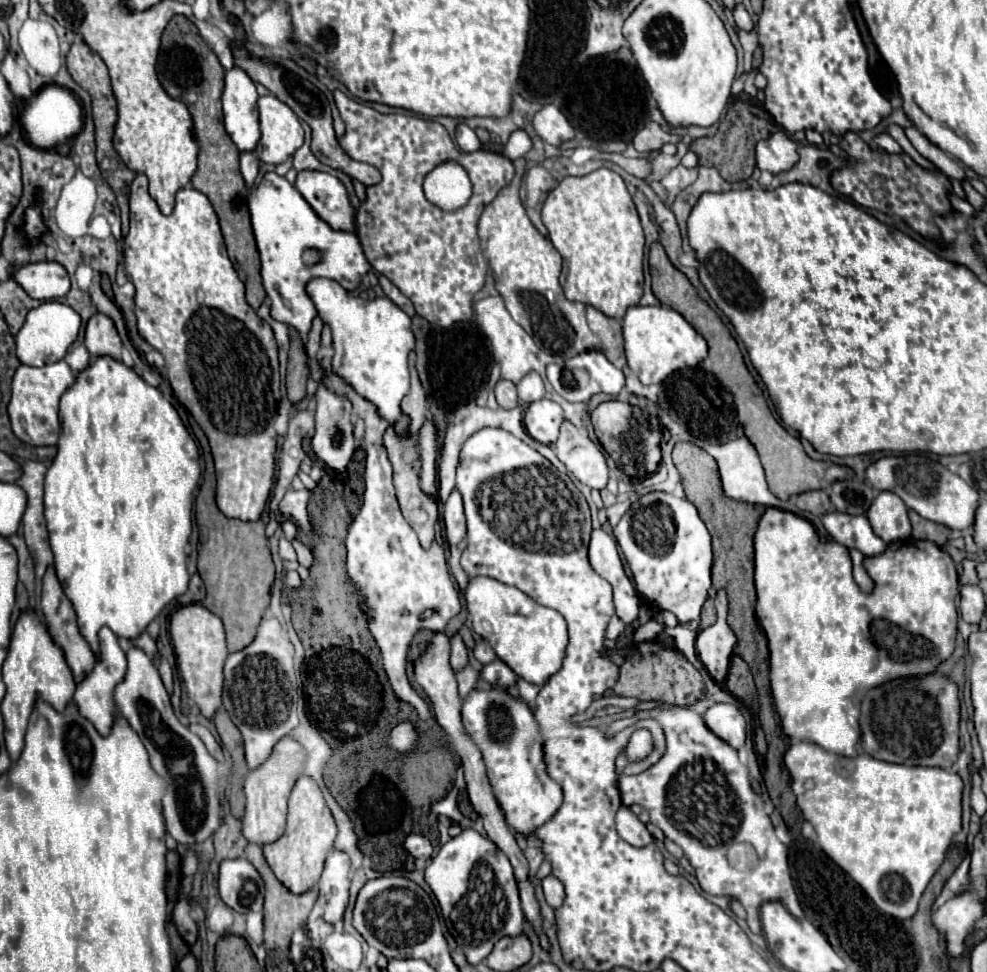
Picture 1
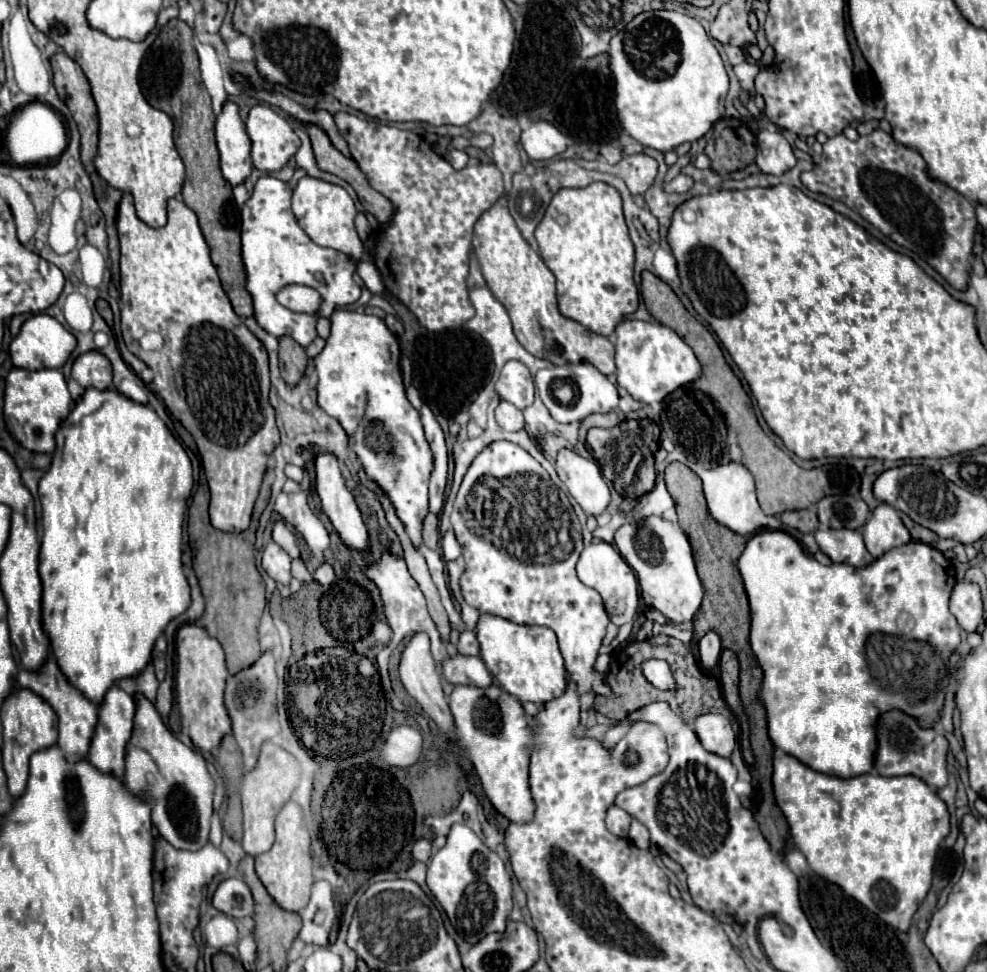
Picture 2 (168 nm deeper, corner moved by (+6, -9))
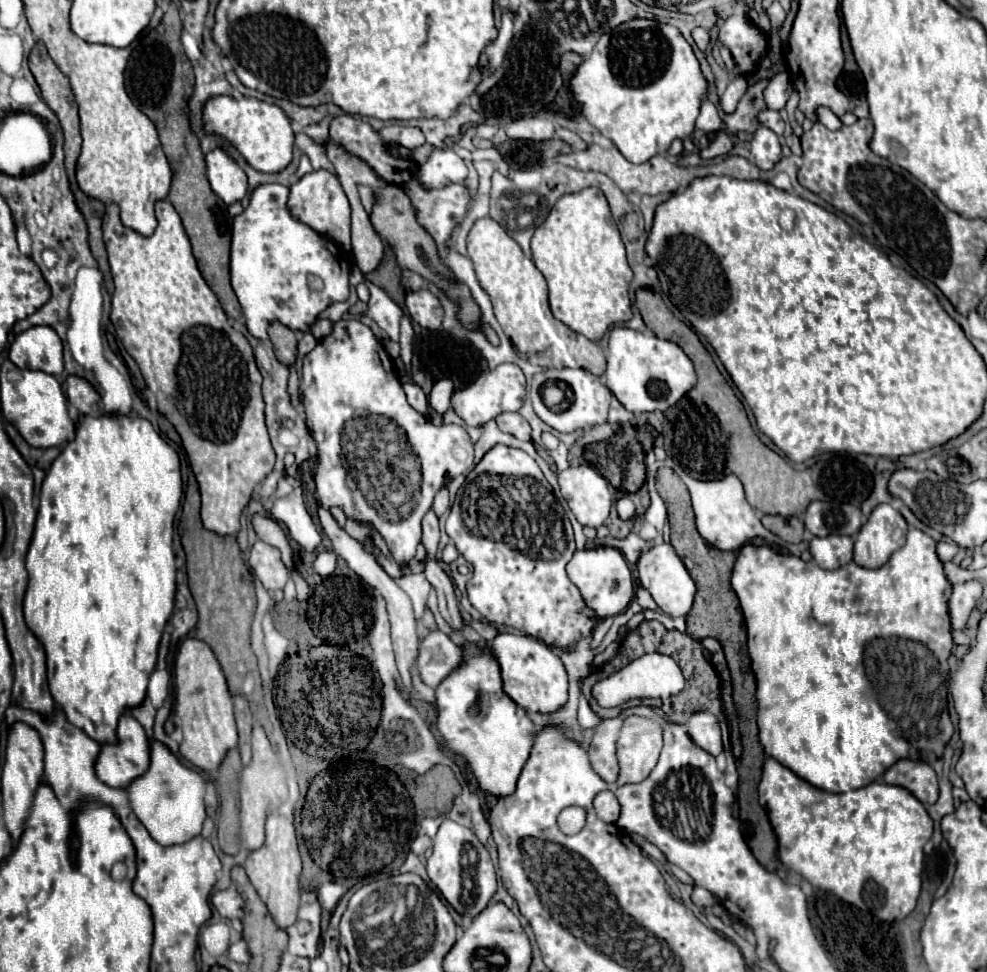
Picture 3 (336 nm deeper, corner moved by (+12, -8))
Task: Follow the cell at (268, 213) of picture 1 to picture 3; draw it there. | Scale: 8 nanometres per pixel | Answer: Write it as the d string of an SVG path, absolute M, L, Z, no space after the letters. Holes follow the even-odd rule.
M258 184L248 208L232 222L230 280L252 336L268 339L268 326L280 322L294 332L308 332L322 310L350 296L350 264L346 252L306 224L294 220L286 208L288 188Z

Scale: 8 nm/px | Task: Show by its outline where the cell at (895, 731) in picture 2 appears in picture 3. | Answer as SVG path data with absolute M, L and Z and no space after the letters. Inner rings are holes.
M902 758L882 774L882 780L886 784L898 784L908 788L924 804L934 804L938 800L936 772L924 760Z

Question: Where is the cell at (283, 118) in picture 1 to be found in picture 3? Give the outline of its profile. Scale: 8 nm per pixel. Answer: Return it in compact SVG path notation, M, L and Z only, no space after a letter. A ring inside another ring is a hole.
M216 96L206 102L204 122L208 132L222 134L230 140L246 162L258 172L278 172L286 168L292 160L294 150L294 132L290 128L288 116L274 104L256 100L256 98L230 98Z

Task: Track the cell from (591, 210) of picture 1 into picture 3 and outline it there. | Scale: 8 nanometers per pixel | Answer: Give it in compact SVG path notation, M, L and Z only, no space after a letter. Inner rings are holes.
M586 188L576 194L564 194L554 204L546 222L542 222L532 236L532 260L548 282L552 314L574 332L580 332L586 338L598 342L610 324L626 322L632 318L632 306L628 296L632 270L626 262L626 248L610 214L608 200L600 188Z

